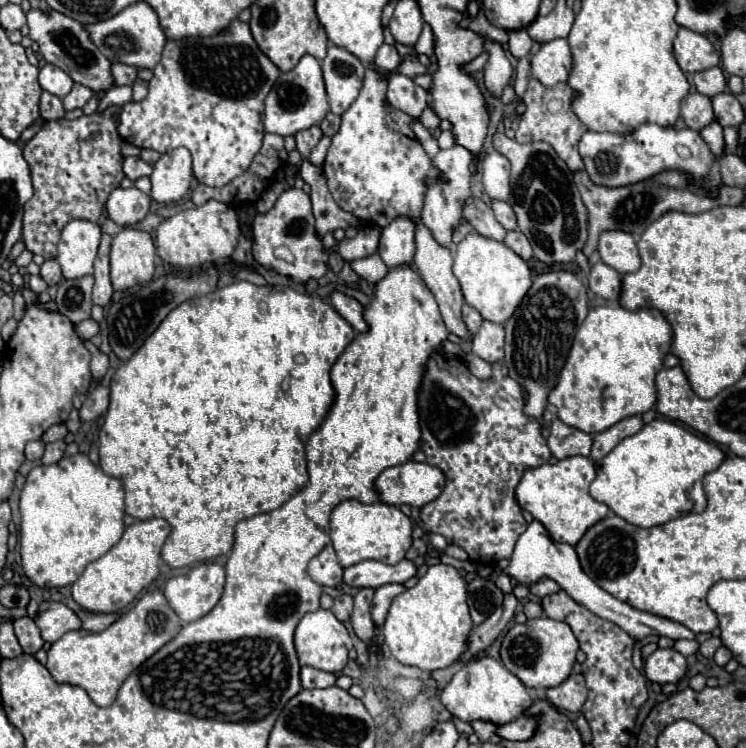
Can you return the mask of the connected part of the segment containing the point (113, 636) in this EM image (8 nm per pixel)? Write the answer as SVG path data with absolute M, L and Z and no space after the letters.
M147 592L135 602L131 610L121 614L103 632L71 630L63 634L47 650L45 668L59 684L81 686L97 706L111 706L125 678L161 646L165 646L165 642L169 642L177 630L181 630L181 622L165 602L163 592Z

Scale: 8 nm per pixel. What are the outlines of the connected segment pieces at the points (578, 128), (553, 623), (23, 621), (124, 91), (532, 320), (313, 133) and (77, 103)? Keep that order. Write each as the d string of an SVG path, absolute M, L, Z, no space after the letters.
M529 78L527 92L523 94L527 110L519 122L515 140L517 142L535 140L535 142L551 144L553 150L559 154L559 158L567 164L567 168L571 172L577 172L577 170L583 170L583 160L577 152L577 144L579 144L579 138L583 136L583 132L587 130L587 126L573 114L573 110L569 106L571 96L573 96L573 90L569 90L569 86L565 82L559 82L551 88L545 88L537 78Z
M539 616L527 624L515 624L501 642L501 662L513 672L527 688L559 686L573 670L579 642L565 622Z
M29 616L13 620L13 628L15 628L15 636L17 636L23 652L35 654L37 650L41 650L43 638L41 638L41 634L37 630L37 624Z
M117 86L117 88L111 88L99 102L99 108L97 112L103 114L109 106L121 106L125 102L131 100L131 88L129 86Z
M571 272L539 274L515 314L505 322L505 366L509 376L525 392L523 412L541 418L547 408L547 396L557 384L559 372L567 360L577 328L587 316L587 288Z
M313 126L313 128L307 128L307 130L301 130L295 134L295 140L297 140L297 150L303 158L309 156L309 152L315 148L315 144L321 140L323 132L319 126Z
M75 84L75 86L71 88L71 92L63 98L63 106L65 106L65 110L83 108L91 96L93 96L93 90L89 90L89 88L83 86L83 84Z

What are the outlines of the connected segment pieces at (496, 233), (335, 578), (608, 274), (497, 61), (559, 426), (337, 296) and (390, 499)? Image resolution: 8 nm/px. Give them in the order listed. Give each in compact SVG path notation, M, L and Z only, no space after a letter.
M471 196L465 202L465 206L463 206L463 220L469 222L473 226L473 230L479 232L485 238L499 240L499 242L505 238L505 228L493 216L491 206L487 206L485 202L481 202L475 196Z
M325 546L323 552L319 552L309 562L309 576L321 584L321 586L339 586L343 578L343 568L337 562L337 554L333 546Z
M597 262L589 272L589 288L605 300L617 300L621 290L621 276L605 262Z
M483 36L483 40L485 40L483 48L489 54L489 60L487 60L485 68L483 68L483 84L493 96L499 98L503 88L509 84L509 80L513 76L513 68L511 68L509 60L505 56L505 50L503 50L503 46L499 42L489 40L485 36Z
M555 418L551 422L551 434L547 438L547 446L551 450L551 454L561 460L561 458L569 458L569 456L589 456L591 452L591 436L563 424L559 418Z
M333 292L329 298L331 298L333 308L335 308L357 332L367 332L367 330L369 330L365 318L363 318L363 306L361 306L355 298L345 296L343 292Z
M405 462L383 470L375 480L381 502L393 506L425 506L445 488L445 476L427 462Z

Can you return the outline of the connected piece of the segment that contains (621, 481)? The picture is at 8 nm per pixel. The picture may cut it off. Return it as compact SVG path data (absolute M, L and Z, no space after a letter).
M651 420L645 424L637 434L627 436L621 440L603 460L597 462L597 478L593 480L589 494L597 500L607 504L619 518L627 520L629 524L635 524L639 528L653 528L661 526L673 518L679 518L689 512L703 512L707 506L707 498L703 492L703 476L707 472L713 472L725 458L725 452L687 428L671 422L671 420Z

